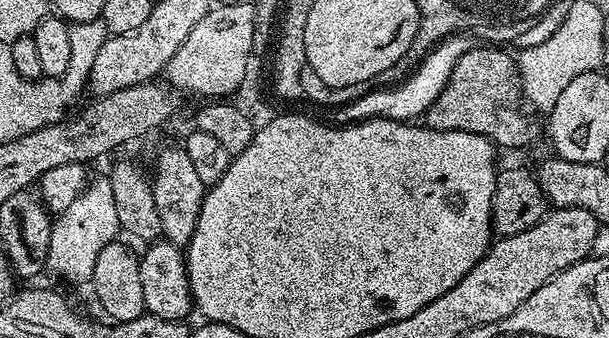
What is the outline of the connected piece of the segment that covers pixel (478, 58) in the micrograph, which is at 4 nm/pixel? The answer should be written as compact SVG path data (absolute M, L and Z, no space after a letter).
M473 45L460 57L457 65L453 65L453 73L449 73L445 89L437 93L433 105L429 105L425 113L426 126L438 131L484 135L500 148L527 147L541 135L541 127L519 108L521 88L516 60L498 51L498 46L483 46L487 47Z

